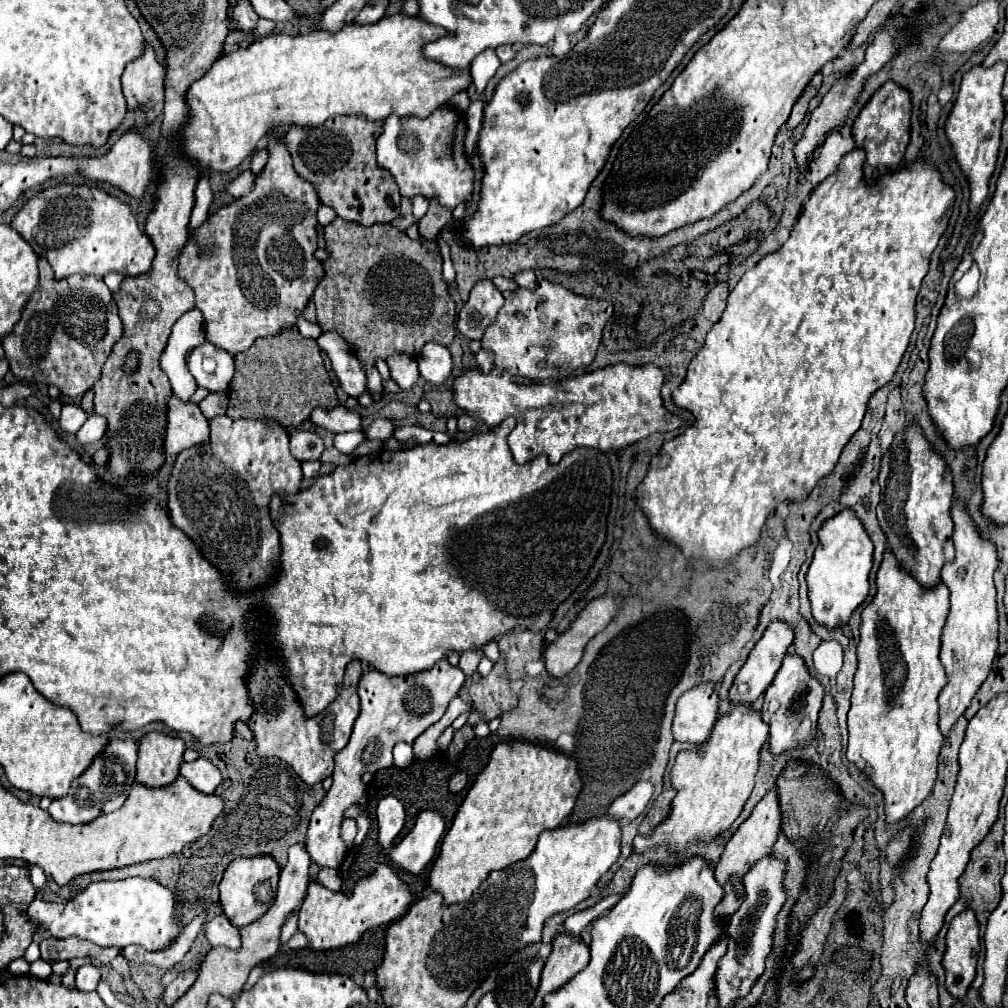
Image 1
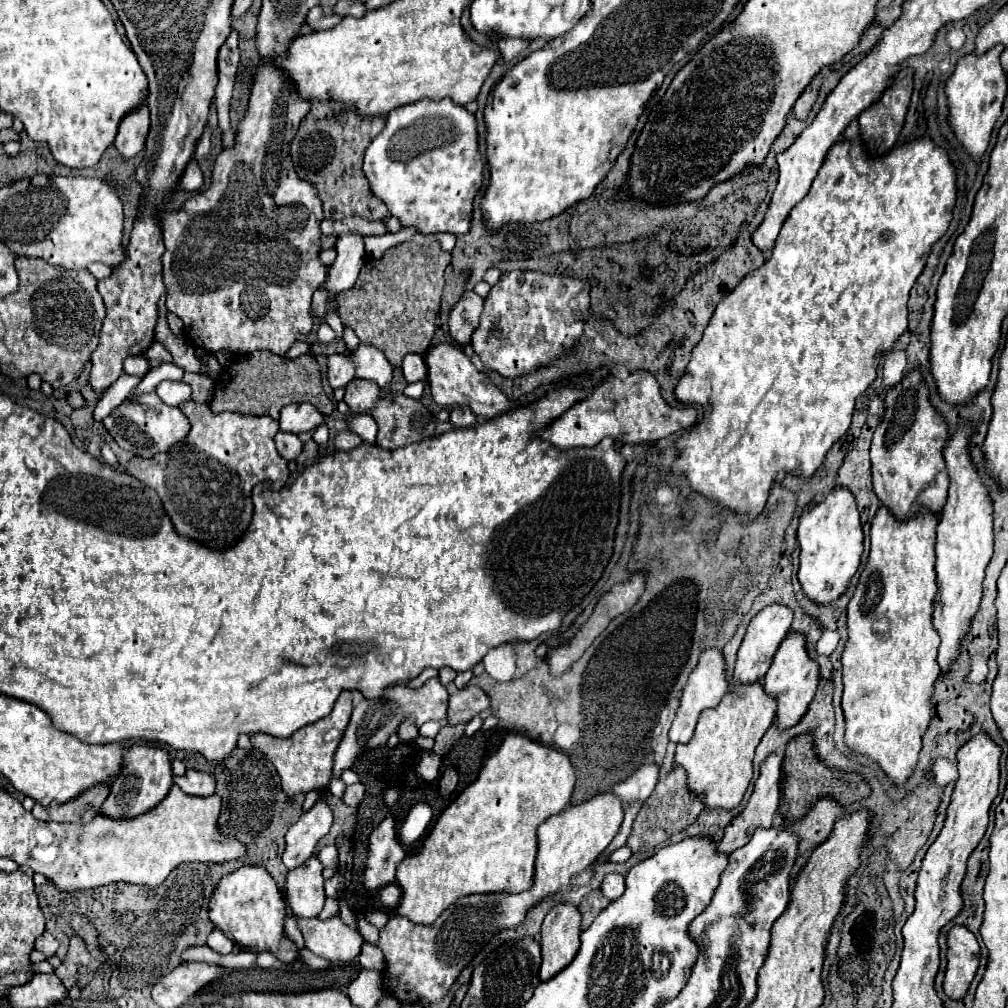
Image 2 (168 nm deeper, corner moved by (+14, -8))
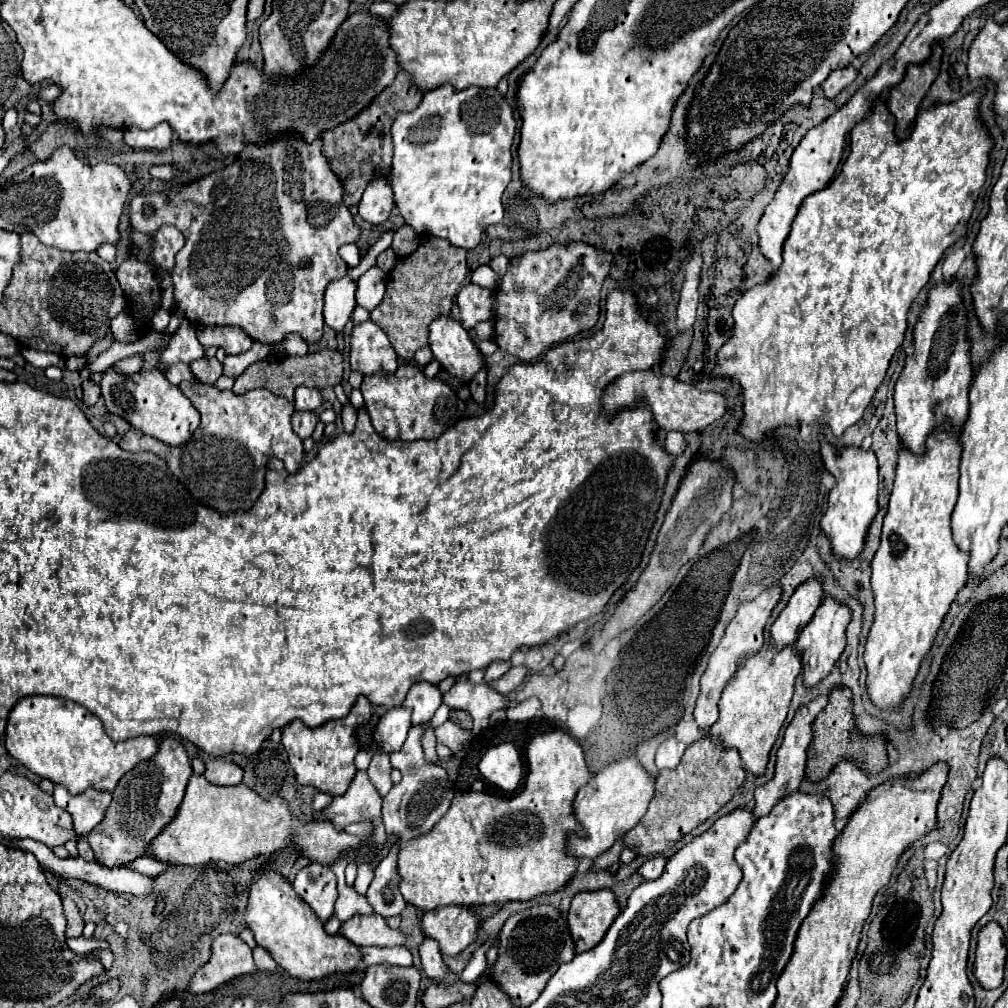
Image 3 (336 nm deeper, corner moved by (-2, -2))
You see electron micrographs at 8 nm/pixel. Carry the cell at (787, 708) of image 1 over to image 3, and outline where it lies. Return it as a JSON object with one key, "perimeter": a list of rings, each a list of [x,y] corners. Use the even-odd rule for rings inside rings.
{"perimeter":[[[824,597],[822,605],[816,609],[810,623],[802,629],[802,633],[796,641],[796,649],[802,651],[802,665],[804,665],[802,673],[804,673],[804,683],[808,687],[814,687],[836,665],[836,661],[846,645],[846,627],[850,623],[850,619],[852,619],[852,611],[848,605],[840,603],[834,597]]]}

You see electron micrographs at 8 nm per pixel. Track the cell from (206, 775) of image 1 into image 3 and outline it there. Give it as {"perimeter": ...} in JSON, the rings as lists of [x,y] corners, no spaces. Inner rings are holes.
{"perimeter":[[[210,759],[206,761],[204,777],[214,785],[238,785],[244,777],[244,771],[236,763],[224,759]]]}

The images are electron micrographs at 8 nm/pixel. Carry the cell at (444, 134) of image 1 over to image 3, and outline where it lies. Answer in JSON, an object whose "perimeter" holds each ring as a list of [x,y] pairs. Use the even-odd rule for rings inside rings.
{"perimeter":[[[450,83],[424,93],[422,103],[414,111],[398,113],[392,125],[394,159],[390,171],[390,185],[394,189],[396,205],[408,225],[420,235],[436,235],[452,241],[462,249],[474,249],[488,225],[502,221],[502,193],[510,183],[512,141],[516,133],[516,119],[512,107],[498,93],[496,87],[468,87],[456,91]]]}

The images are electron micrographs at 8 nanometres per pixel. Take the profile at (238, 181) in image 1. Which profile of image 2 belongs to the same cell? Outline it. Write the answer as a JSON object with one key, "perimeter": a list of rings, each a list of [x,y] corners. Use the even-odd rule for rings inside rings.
{"perimeter":[[[192,159],[186,167],[186,173],[182,175],[182,181],[180,181],[180,187],[178,189],[186,189],[186,191],[202,191],[204,187],[204,177],[202,177],[202,171],[198,169],[196,161]]]}

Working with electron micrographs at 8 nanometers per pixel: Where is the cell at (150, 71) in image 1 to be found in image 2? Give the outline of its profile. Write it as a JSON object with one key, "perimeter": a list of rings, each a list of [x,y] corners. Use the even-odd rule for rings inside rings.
{"perimeter":[[[142,103],[140,107],[136,107],[128,115],[124,115],[124,119],[120,121],[120,127],[118,127],[116,141],[114,141],[120,155],[124,155],[124,157],[138,155],[144,147],[148,127],[150,127],[150,117],[148,117],[146,103]]]}

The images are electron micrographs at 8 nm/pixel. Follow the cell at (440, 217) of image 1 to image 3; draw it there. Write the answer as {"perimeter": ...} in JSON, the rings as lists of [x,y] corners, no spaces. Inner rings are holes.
{"perimeter":[[[426,237],[414,253],[398,259],[396,267],[388,273],[388,289],[384,301],[374,309],[372,321],[390,337],[390,343],[400,359],[412,361],[418,349],[428,347],[428,325],[438,315],[450,313],[452,299],[466,273],[466,251],[456,249],[456,245],[440,241],[438,237]]]}

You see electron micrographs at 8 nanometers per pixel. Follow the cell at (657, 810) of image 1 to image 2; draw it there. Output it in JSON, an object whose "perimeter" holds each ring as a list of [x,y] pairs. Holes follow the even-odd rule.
{"perimeter":[[[672,769],[666,775],[666,779],[658,781],[654,793],[642,805],[642,809],[640,809],[640,813],[638,813],[634,825],[632,825],[632,833],[626,841],[626,847],[630,847],[632,853],[658,849],[674,833],[680,833],[688,825],[692,825],[696,821],[696,817],[702,813],[700,799],[692,799],[692,795],[688,795],[688,791],[684,791],[684,779],[686,779],[686,775],[680,769]]]}

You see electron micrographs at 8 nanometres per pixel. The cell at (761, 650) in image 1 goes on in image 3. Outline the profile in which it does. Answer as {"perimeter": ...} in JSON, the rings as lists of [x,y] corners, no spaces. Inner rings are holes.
{"perimeter":[[[812,577],[804,581],[800,587],[796,587],[788,605],[782,609],[782,613],[772,623],[772,629],[770,629],[770,635],[774,637],[772,643],[776,649],[784,649],[786,645],[796,643],[800,631],[812,619],[822,599],[824,599],[824,591],[822,591],[820,577]]]}

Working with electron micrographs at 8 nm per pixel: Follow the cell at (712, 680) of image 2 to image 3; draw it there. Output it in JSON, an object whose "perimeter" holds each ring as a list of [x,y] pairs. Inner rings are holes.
{"perimeter":[[[770,585],[756,599],[742,603],[736,617],[728,623],[726,633],[724,633],[720,645],[710,655],[708,669],[702,675],[702,681],[700,681],[702,691],[700,691],[698,705],[696,705],[696,711],[694,711],[694,719],[696,719],[700,729],[710,729],[716,723],[716,719],[718,719],[718,699],[720,699],[720,695],[724,691],[726,681],[730,681],[732,673],[736,673],[738,659],[744,653],[758,653],[758,649],[762,649],[762,645],[764,645],[764,627],[766,627],[766,623],[768,623],[768,619],[772,615],[772,609],[780,601],[780,597],[782,597],[782,587],[780,585]]]}

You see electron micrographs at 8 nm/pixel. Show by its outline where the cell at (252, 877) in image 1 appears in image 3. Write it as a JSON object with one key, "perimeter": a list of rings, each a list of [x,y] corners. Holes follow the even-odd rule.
{"perimeter":[[[264,869],[256,873],[250,885],[250,901],[246,909],[248,927],[254,931],[254,939],[264,947],[274,961],[288,971],[292,977],[312,981],[322,979],[330,973],[346,973],[360,965],[360,947],[350,943],[346,937],[326,933],[322,921],[304,903],[292,885],[276,871]]]}

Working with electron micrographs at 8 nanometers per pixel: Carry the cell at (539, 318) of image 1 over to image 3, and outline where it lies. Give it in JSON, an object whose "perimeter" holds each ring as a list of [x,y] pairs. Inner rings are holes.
{"perimeter":[[[572,241],[568,245],[550,245],[544,251],[526,251],[510,259],[506,273],[502,275],[500,285],[496,287],[496,317],[494,317],[494,341],[496,345],[518,357],[520,361],[532,361],[546,353],[550,347],[572,339],[596,325],[600,315],[600,289],[610,271],[612,253],[602,251],[600,247]]]}

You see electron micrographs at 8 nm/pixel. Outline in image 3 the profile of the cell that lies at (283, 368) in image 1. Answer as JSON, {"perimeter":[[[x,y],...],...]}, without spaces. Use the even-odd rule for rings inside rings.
{"perimeter":[[[320,351],[314,355],[294,355],[288,359],[278,359],[278,357],[266,357],[258,363],[252,363],[240,377],[236,377],[234,383],[234,393],[242,395],[250,389],[256,387],[268,387],[272,393],[286,397],[288,401],[294,401],[294,391],[298,385],[308,385],[308,387],[334,387],[342,381],[342,371],[344,371],[344,359],[340,351]]]}

